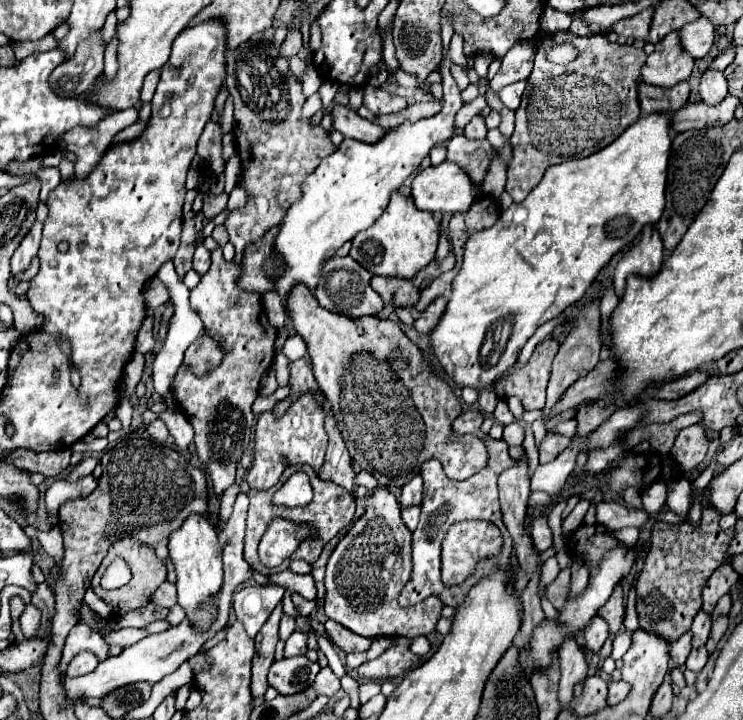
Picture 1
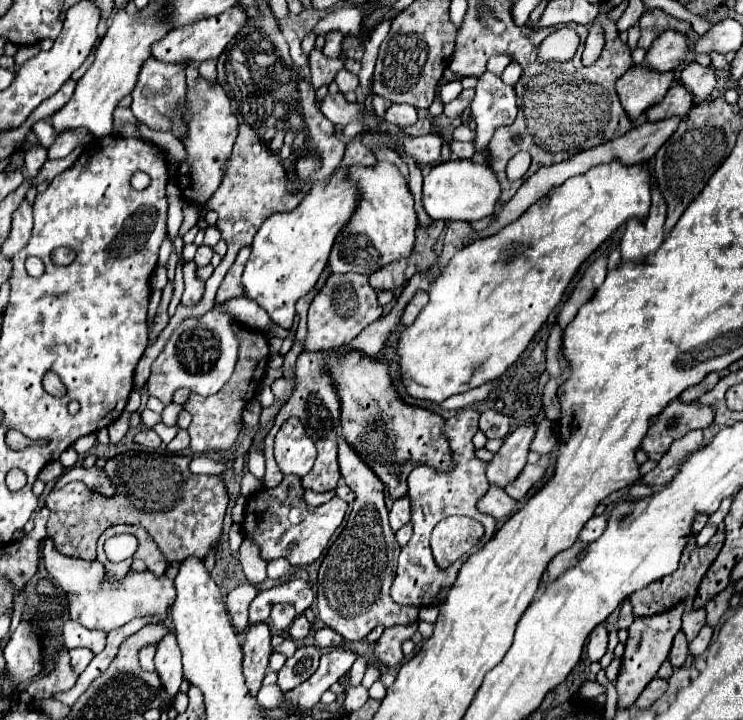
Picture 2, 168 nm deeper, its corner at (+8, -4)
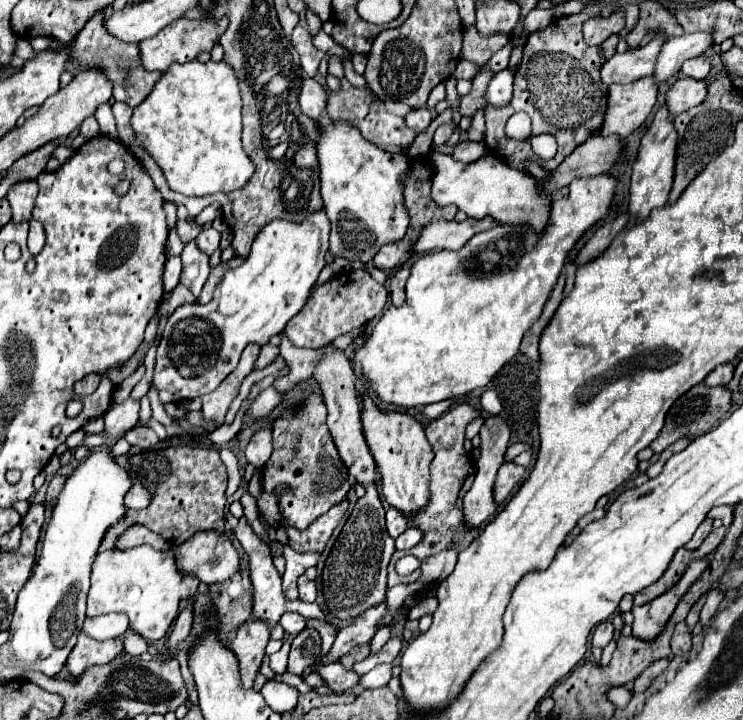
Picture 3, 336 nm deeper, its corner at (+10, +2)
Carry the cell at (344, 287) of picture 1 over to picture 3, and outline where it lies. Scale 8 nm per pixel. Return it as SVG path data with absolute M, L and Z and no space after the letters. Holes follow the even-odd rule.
M367 271L339 273L331 281L315 289L315 293L305 303L305 307L287 323L285 335L295 347L319 349L325 343L331 343L335 337L345 335L351 329L371 321L375 315L383 311L385 303L387 303L387 289L379 285ZM305 311L311 311L311 313L305 313ZM307 319L313 319L313 321L307 323Z

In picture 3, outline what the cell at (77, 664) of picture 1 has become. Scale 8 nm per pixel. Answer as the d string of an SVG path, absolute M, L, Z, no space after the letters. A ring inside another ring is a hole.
M81 633L77 639L77 645L73 647L73 651L69 655L67 673L71 679L79 679L89 667L111 663L121 653L123 653L121 639L97 641L97 639L89 639L89 635Z

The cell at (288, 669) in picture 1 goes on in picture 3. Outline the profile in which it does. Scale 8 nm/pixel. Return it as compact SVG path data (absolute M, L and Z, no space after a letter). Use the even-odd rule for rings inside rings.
M305 627L301 633L295 635L291 643L291 655L289 655L289 673L301 675L305 667L313 665L317 661L317 655L321 653L321 637L319 631L313 627Z

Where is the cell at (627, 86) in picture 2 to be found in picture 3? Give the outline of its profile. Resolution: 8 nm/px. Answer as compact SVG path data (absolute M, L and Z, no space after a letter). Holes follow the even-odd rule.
M643 77L631 85L611 85L609 95L607 95L607 113L605 113L605 123L601 123L601 131L595 131L599 135L617 135L625 139L631 135L635 129L643 125L643 121L649 117L653 105L657 101L657 85L653 83L651 77Z

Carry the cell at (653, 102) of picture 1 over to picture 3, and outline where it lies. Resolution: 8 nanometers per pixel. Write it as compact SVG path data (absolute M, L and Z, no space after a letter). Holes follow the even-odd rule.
M677 79L677 83L669 89L667 93L667 107L673 117L679 113L697 107L705 101L707 95L707 81L697 81L697 79Z

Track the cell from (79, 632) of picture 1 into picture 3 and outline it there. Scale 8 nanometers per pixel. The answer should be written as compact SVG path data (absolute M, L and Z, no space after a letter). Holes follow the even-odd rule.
M107 613L99 617L85 619L83 633L87 633L93 639L111 639L111 637L121 637L129 629L129 619L127 615L121 613Z

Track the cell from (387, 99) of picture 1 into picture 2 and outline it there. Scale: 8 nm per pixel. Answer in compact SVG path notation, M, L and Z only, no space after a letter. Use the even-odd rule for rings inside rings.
M407 103L391 105L385 109L385 121L393 123L397 127L407 127L417 121L417 111L413 105L407 105Z

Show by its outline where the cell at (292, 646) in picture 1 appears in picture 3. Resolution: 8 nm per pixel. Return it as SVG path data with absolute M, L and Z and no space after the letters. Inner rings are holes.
M283 641L283 647L269 655L269 667L273 669L273 673L285 673L285 667L287 667L287 657L289 657L289 647L291 647L291 641Z

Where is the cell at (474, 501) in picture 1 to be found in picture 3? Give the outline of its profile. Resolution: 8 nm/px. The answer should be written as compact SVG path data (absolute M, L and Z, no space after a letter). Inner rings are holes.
M459 403L455 407L451 407L449 411L445 411L441 417L437 417L435 421L431 421L425 429L425 435L427 435L427 441L431 443L433 447L433 461L431 461L431 503L427 509L423 509L419 515L413 517L413 525L423 529L425 531L425 539L409 549L409 551L395 551L393 557L391 557L391 563L389 563L389 575L387 575L387 587L393 587L393 585L399 585L399 583L413 583L417 581L417 577L421 575L421 571L413 571L411 575L407 577L399 577L395 573L395 561L401 559L403 555L415 555L419 561L427 559L429 555L435 555L451 545L457 543L457 549L465 549L479 533L479 529L471 529L471 531L461 531L461 535L457 533L463 525L463 519L461 519L461 509L463 509L463 495L469 491L473 479L475 479L475 465L471 461L471 455L463 449L463 441L465 441L465 427L477 419L481 413L479 409L467 405L467 403Z

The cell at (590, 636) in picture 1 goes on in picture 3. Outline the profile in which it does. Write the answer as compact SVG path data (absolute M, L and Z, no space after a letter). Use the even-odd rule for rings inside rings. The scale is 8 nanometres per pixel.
M607 619L607 621L603 621L603 623L597 625L591 641L593 641L593 645L597 645L597 647L605 647L611 639L613 639L613 623Z

